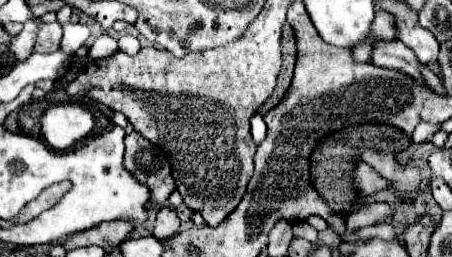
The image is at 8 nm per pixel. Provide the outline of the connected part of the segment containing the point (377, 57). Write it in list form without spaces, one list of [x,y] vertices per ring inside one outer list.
[[[398,39],[392,41],[376,41],[372,45],[372,53],[368,59],[372,65],[384,67],[384,69],[394,69],[400,71],[408,77],[412,77],[418,85],[428,87],[426,77],[420,71],[420,61],[414,55],[412,49],[408,49],[404,43],[400,43]]]

